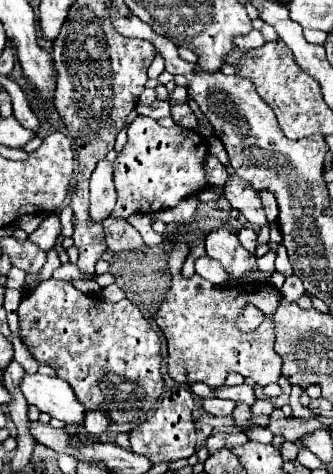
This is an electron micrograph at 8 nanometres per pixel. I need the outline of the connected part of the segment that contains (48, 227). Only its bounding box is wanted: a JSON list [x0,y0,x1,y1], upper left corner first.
[29,217,61,251]

